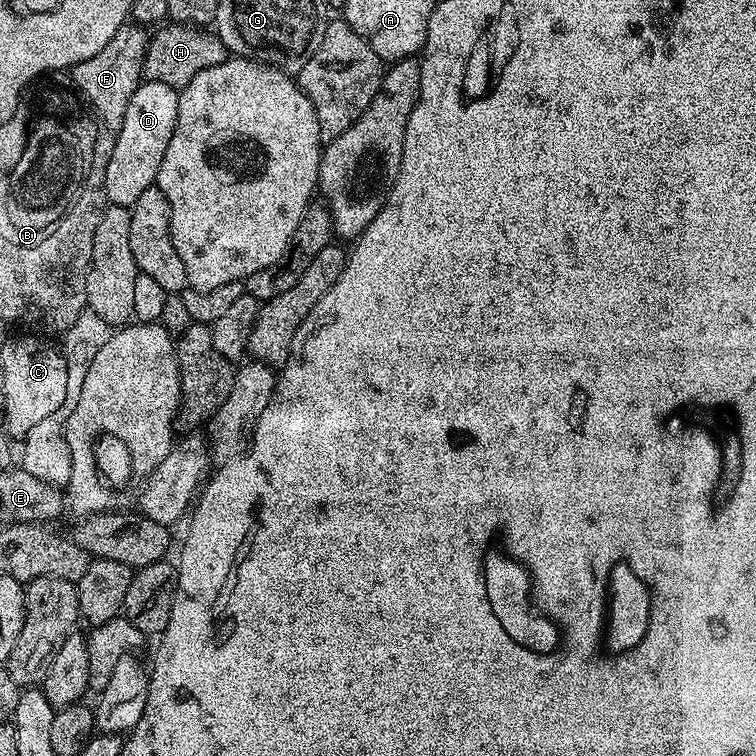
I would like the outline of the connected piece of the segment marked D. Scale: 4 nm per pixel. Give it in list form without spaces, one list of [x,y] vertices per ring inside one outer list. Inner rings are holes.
[[[145,79],[134,90],[130,106],[126,106],[126,118],[122,118],[122,126],[115,129],[112,153],[106,162],[104,193],[108,196],[109,205],[131,206],[138,202],[147,188],[155,185],[156,175],[162,166],[162,154],[166,154],[166,146],[170,146],[170,138],[178,122],[179,101],[179,91],[162,82]]]

